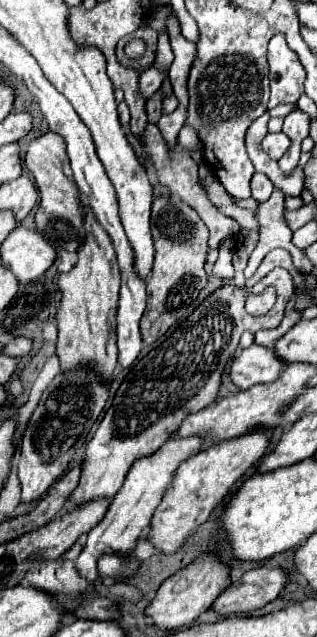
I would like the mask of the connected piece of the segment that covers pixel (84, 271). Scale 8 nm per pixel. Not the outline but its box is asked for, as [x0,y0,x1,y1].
[57,207,119,381]

